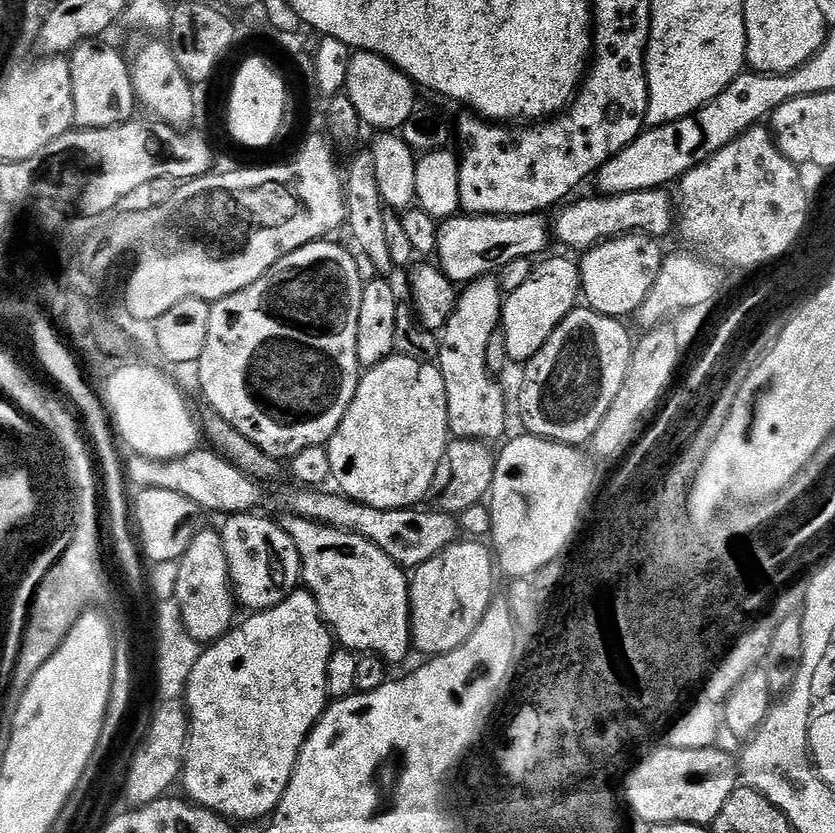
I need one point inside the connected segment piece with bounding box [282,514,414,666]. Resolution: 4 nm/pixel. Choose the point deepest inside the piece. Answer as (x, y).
(363, 595)

